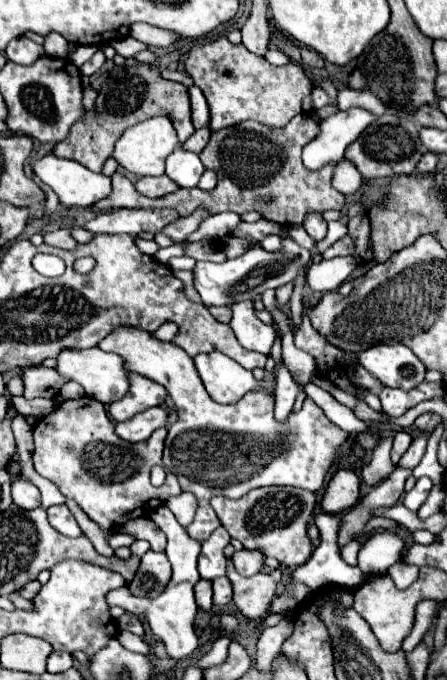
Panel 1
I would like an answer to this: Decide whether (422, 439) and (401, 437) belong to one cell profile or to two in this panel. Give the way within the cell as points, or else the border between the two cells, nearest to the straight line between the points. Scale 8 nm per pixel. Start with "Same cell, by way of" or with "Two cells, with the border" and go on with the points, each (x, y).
Two cells, with the border (398, 465), (399, 461), (402, 459), (402, 456), (410, 447), (410, 444), (412, 443), (414, 437)

